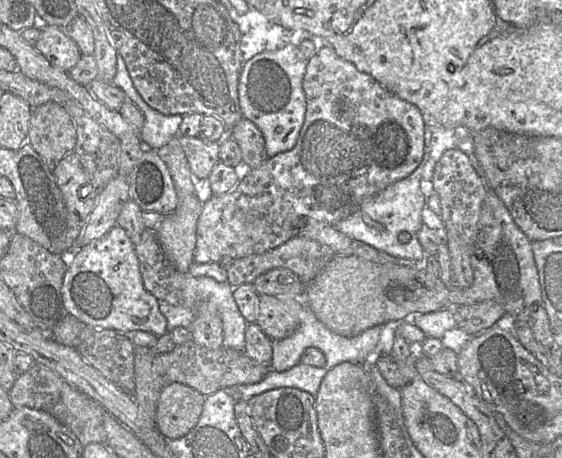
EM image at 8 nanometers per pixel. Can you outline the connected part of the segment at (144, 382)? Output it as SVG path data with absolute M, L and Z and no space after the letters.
M194 340L176 346L171 352L159 355L152 354L150 347L135 346L133 399L143 414L155 422L158 398L163 388L170 383L185 384L206 397L218 390L258 383L270 370L271 366L262 365L249 358L244 351L225 347L208 349Z

